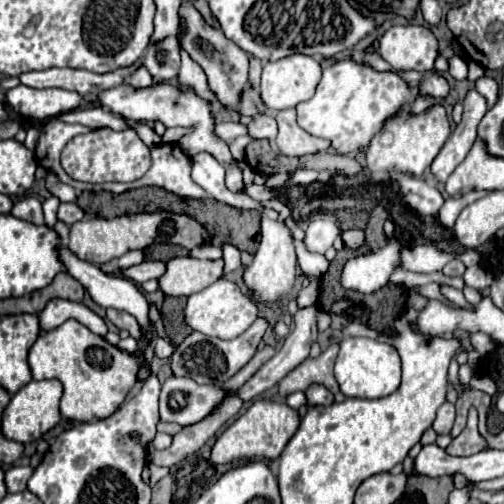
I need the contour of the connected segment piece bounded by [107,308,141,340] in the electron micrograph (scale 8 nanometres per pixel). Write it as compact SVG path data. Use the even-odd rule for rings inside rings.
M107 308L107 318L109 318L119 330L127 330L135 340L139 340L141 330L139 330L137 320L135 320L131 314L119 312L119 310L115 310L115 308Z

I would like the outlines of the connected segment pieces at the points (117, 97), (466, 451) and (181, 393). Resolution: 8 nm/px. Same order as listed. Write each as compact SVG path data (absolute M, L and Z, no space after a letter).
M159 82L151 88L145 90L135 90L127 84L121 84L117 88L111 90L103 90L99 94L99 102L109 108L115 114L121 114L123 118L131 120L131 122L139 122L139 120L161 120L165 126L195 126L193 132L193 152L185 152L187 156L195 156L199 152L209 152L213 154L221 164L229 164L233 160L229 146L219 140L213 134L213 106L207 100L201 100L191 88L175 88L167 82Z
M469 410L469 418L467 418L467 428L449 444L447 452L451 456L471 456L475 452L485 450L487 444L481 438L479 430L477 430L477 410Z
M171 376L161 386L159 412L161 418L167 422L189 426L203 420L213 408L217 408L223 396L225 394L219 386L199 386L189 378Z

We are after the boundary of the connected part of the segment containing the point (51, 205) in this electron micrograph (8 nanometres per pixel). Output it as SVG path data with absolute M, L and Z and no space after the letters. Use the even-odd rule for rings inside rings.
M51 196L51 198L47 198L45 202L43 202L43 212L45 212L45 226L49 226L49 228L53 228L55 226L55 222L57 222L57 208L59 208L59 198L55 198L55 196Z

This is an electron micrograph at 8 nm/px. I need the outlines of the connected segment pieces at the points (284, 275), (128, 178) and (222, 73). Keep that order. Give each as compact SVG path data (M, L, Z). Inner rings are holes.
M267 216L261 220L261 242L257 252L253 254L253 262L245 268L243 272L243 282L251 290L253 298L257 302L277 302L283 296L287 296L295 284L295 274L297 274L297 256L295 256L295 246L293 246L293 236L291 230Z
M99 128L75 136L61 154L61 166L73 180L81 182L133 182L149 170L151 158L149 146L145 146L133 130L115 132L111 128Z
M183 4L181 6L181 18L185 20L185 36L183 36L183 48L189 52L189 56L205 70L209 78L211 90L217 94L219 102L227 108L235 108L239 104L239 94L247 84L247 72L249 72L249 58L237 44L233 44L221 30L211 28L203 16L191 6Z

